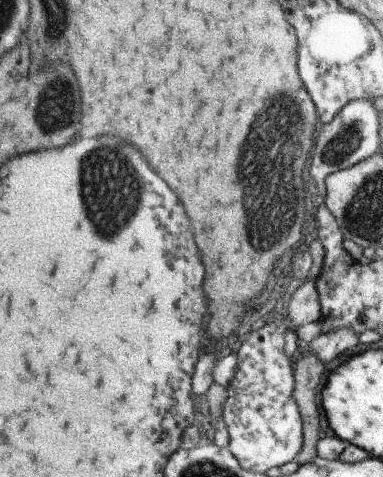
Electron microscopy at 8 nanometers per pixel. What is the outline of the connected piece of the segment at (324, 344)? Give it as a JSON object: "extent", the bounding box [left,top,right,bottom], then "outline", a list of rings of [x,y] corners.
{"extent":[310,328,359,364],"outline":[[[340,328],[323,333],[310,342],[310,351],[327,364],[359,343],[359,335],[352,328]]]}

